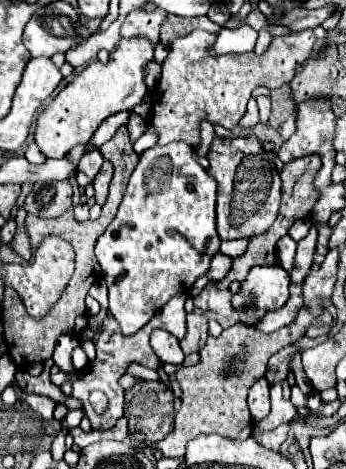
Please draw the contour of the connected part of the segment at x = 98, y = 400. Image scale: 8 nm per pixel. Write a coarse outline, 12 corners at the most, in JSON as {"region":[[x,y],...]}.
{"region":[[94,391],[89,401],[97,414],[103,414],[108,399],[101,391]]}

